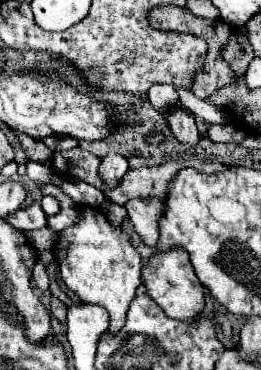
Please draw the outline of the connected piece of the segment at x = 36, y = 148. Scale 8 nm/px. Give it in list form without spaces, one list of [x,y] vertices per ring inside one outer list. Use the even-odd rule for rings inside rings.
[[[32,142],[32,144],[28,144],[28,158],[38,160],[38,162],[48,162],[48,160],[52,160],[52,150],[42,142]],[[40,156],[42,156],[42,160],[38,160]]]

